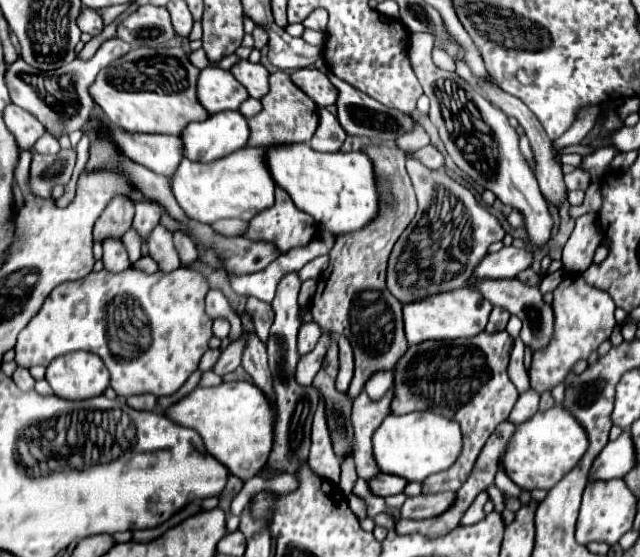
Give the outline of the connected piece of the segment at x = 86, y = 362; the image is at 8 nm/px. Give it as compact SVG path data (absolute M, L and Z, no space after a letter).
M72 352L70 356L60 356L48 366L46 380L56 396L66 400L86 400L104 394L110 384L110 374L100 356Z

